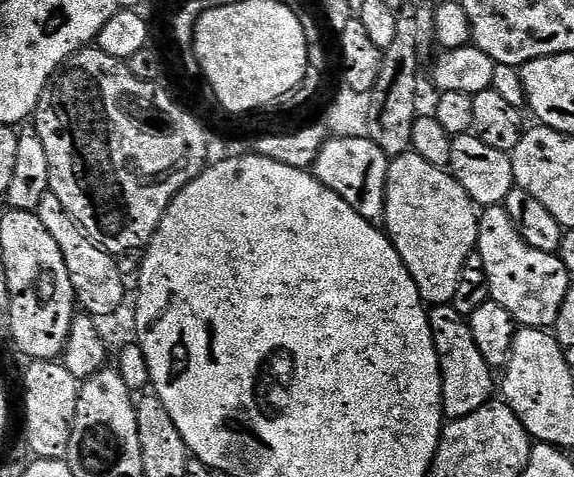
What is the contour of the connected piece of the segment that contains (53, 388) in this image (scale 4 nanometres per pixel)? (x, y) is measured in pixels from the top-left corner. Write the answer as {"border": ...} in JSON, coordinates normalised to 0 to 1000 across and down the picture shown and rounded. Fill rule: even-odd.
{"border":[[[105,755],[96,757],[59,757],[49,759],[51,776],[44,782],[44,925],[51,941],[64,962],[96,966],[111,960],[120,948],[124,929],[124,904],[131,887],[131,862],[138,845],[141,818],[138,801],[124,778]]]}

